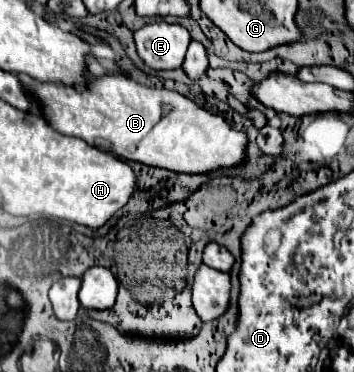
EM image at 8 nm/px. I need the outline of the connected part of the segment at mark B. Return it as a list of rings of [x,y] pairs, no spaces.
[[[107,73],[97,79],[91,79],[83,89],[75,85],[61,85],[61,83],[43,83],[37,79],[31,79],[27,75],[19,75],[21,83],[25,87],[33,85],[33,91],[37,91],[37,101],[45,105],[45,121],[57,129],[59,133],[71,135],[71,137],[81,137],[89,145],[113,153],[119,159],[125,161],[139,161],[145,165],[155,165],[155,167],[165,167],[169,171],[177,173],[207,173],[217,167],[233,167],[243,161],[247,137],[233,129],[225,117],[209,113],[201,107],[197,107],[193,101],[183,97],[177,91],[169,89],[155,89],[155,87],[145,87],[135,83],[133,79],[119,75],[119,73]]]

